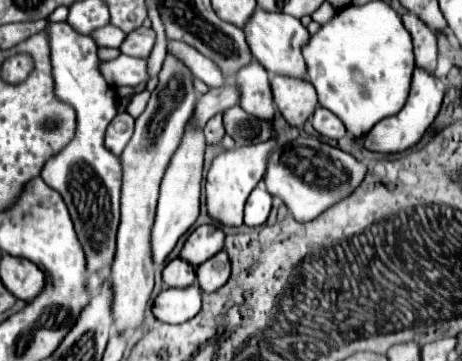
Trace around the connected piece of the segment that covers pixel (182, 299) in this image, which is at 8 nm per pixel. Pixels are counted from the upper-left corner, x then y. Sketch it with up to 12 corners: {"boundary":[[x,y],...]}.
{"boundary":[[164,288],[152,306],[154,318],[182,324],[202,308],[202,292]]}

